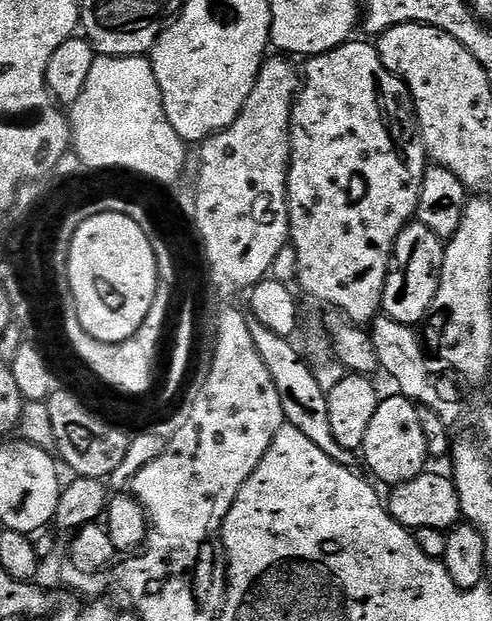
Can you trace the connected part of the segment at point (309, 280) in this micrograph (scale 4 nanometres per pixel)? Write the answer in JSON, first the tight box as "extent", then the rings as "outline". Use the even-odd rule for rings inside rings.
{"extent":[287,40,429,324],"outline":[[[348,40],[343,45],[333,48],[331,51],[327,51],[324,54],[319,54],[315,57],[308,57],[301,70],[301,85],[298,94],[295,96],[295,107],[291,109],[291,163],[287,169],[287,207],[289,208],[289,216],[291,217],[291,236],[289,239],[290,245],[295,245],[295,274],[299,277],[298,289],[308,294],[311,298],[316,298],[319,302],[324,302],[325,305],[337,308],[342,312],[350,321],[356,324],[367,324],[372,321],[380,313],[383,305],[383,288],[385,286],[385,276],[387,275],[387,269],[391,263],[391,252],[395,247],[395,234],[389,232],[389,234],[376,234],[374,228],[393,228],[392,231],[398,232],[404,230],[407,227],[408,222],[412,221],[416,217],[415,209],[419,203],[419,197],[421,196],[421,180],[423,179],[423,173],[428,168],[429,159],[427,157],[427,149],[423,146],[423,139],[419,137],[417,129],[417,123],[413,117],[412,111],[403,107],[403,98],[405,102],[405,87],[401,79],[395,77],[395,75],[389,73],[385,68],[385,64],[381,60],[378,49],[374,45],[371,46],[367,42],[355,42],[356,40]]]}

